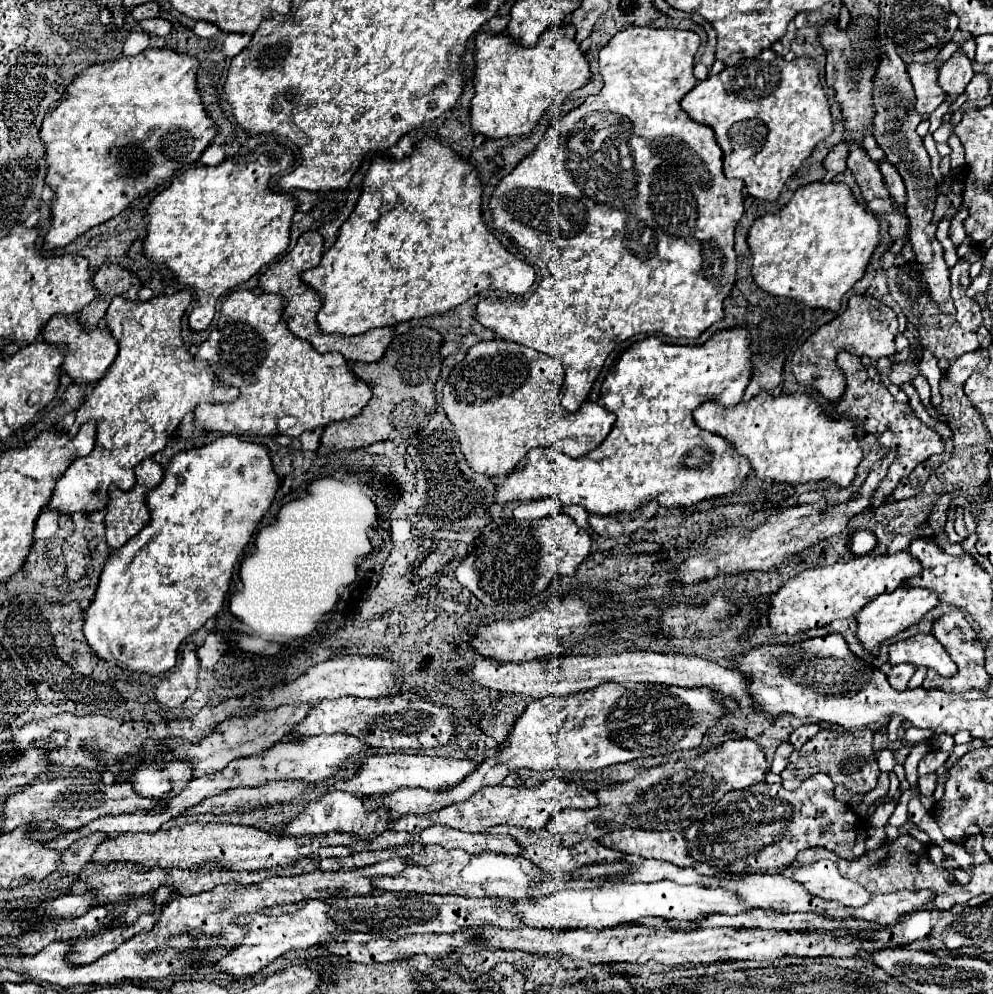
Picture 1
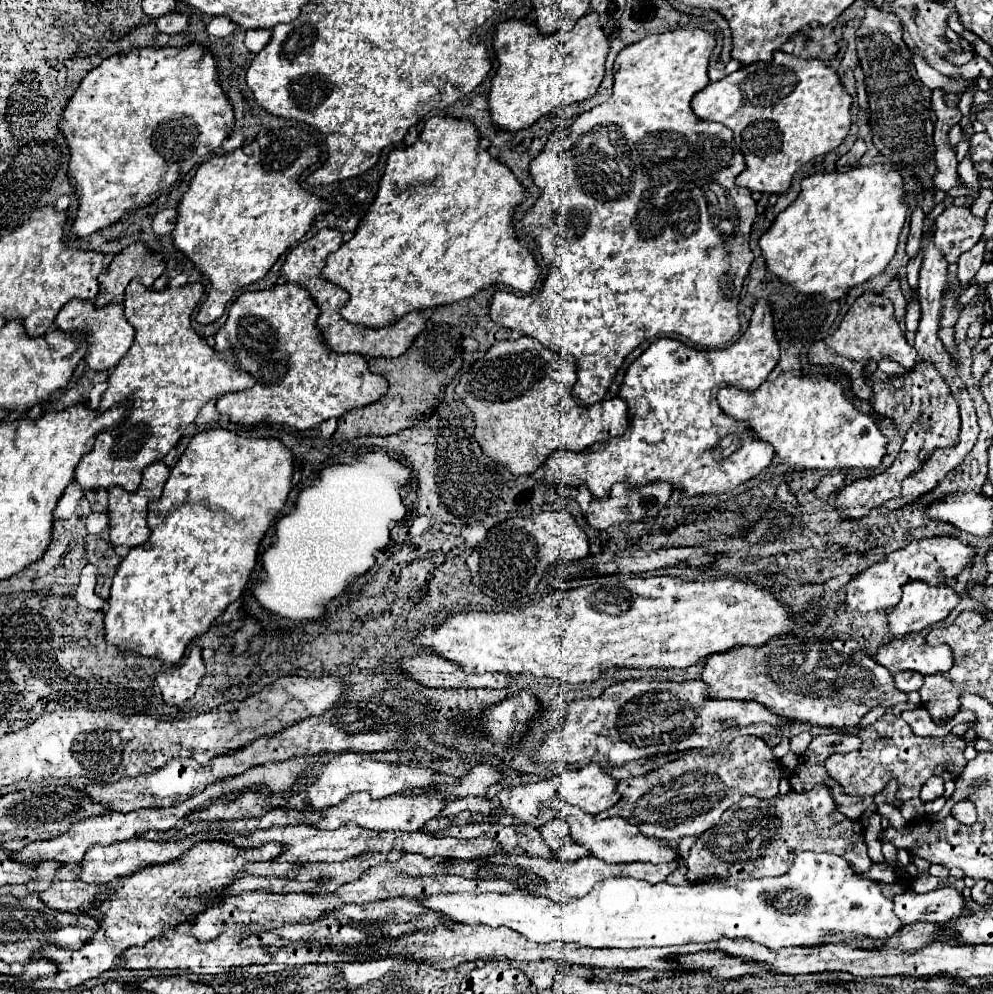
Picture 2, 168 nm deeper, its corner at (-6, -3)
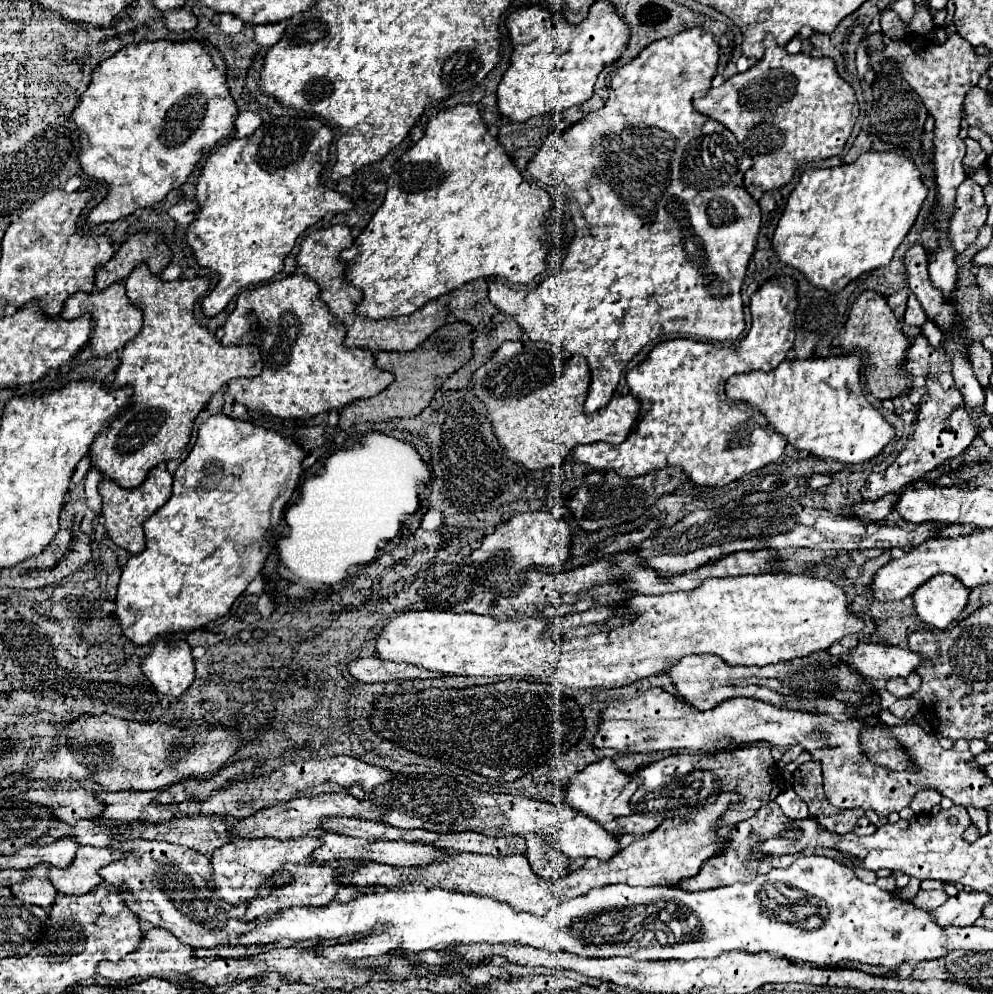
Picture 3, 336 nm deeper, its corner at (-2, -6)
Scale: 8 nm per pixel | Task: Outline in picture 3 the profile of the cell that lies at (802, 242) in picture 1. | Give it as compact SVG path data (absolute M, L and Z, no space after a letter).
M869 150L853 164L805 170L799 178L797 188L787 200L785 212L773 236L773 250L783 264L801 270L805 278L817 288L839 292L861 274L889 264L893 252L899 248L899 244L915 224L925 198L927 186L923 184L923 172L917 170L911 158L905 158L899 152Z

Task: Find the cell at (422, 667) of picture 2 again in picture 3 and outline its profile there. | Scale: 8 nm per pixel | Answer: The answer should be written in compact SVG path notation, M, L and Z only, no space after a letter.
M375 656L353 660L347 664L347 670L353 678L361 682L391 682L391 680L405 680L405 678L437 678L439 676L415 664L407 664L407 662L397 664L389 660L379 660Z

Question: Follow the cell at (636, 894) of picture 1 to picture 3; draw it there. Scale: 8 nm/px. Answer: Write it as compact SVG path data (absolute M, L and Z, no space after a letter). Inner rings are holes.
M799 856L793 866L785 870L771 870L753 878L747 884L733 884L725 888L713 888L705 892L685 892L679 886L651 886L633 888L627 884L609 884L593 888L585 896L563 902L549 910L545 916L527 912L513 912L509 904L495 900L447 892L441 888L409 888L409 890L379 890L365 892L349 902L329 902L325 906L293 906L281 910L275 918L259 924L251 932L227 942L229 946L251 946L251 944L277 944L279 940L315 940L317 946L309 948L325 958L347 954L349 958L383 956L393 950L423 952L439 950L449 944L525 944L545 952L571 952L585 958L611 958L627 956L635 960L693 960L693 958L717 958L729 950L747 952L769 952L789 960L803 960L821 968L835 968L839 962L859 962L871 966L897 968L903 962L917 966L925 960L947 956L943 928L923 910L911 902L901 900L893 892L885 892L875 884L861 882L853 868L825 856ZM347 936L349 948L323 946L327 940Z

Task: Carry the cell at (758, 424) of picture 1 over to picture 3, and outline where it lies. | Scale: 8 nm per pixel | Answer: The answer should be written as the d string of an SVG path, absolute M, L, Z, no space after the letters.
M857 354L849 356L827 356L827 358L805 358L805 360L785 360L771 372L745 372L731 376L725 384L727 396L731 400L747 402L763 410L777 432L781 432L789 444L821 460L839 460L845 464L863 464L877 456L883 446L895 436L893 426L881 416L881 412L869 402L861 384L863 360Z

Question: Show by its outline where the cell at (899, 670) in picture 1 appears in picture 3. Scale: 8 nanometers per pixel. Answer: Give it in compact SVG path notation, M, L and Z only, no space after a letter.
M911 672L911 676L907 676L907 678L895 678L895 680L887 680L887 684L885 684L885 688L895 696L895 698L907 698L907 696L911 696L917 688L919 688L919 684L921 684L921 678L919 678L919 674L915 674L915 672Z

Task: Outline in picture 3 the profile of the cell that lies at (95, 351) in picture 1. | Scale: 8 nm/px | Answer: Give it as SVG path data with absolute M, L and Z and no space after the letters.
M113 282L109 288L105 290L97 290L91 294L85 292L75 292L73 296L69 296L69 300L63 306L61 318L63 320L73 320L77 316L89 314L93 318L93 338L91 338L91 348L95 356L107 356L119 348L123 348L129 340L133 340L139 334L141 328L141 320L143 314L139 310L139 306L135 306L127 294L125 294L125 284L123 282Z

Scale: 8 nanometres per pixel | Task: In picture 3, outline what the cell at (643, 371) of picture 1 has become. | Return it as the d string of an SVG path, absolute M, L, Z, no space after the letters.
M773 276L771 280L767 280L751 296L749 308L753 314L753 326L749 334L739 342L721 346L689 338L677 338L657 344L651 350L651 358L641 362L627 374L631 394L635 394L635 398L639 398L643 404L641 408L645 408L643 418L637 422L631 436L619 446L611 446L607 442L579 446L573 450L573 458L599 470L615 470L621 476L641 476L665 466L681 466L683 472L697 486L727 486L729 482L739 480L741 476L775 462L787 446L785 436L775 432L767 424L763 412L759 412L757 408L729 400L725 394L725 382L733 374L743 374L749 370L773 370L787 358L795 342L795 312L799 306L795 286L795 280L789 276Z

